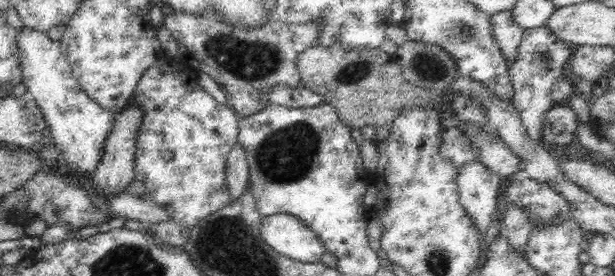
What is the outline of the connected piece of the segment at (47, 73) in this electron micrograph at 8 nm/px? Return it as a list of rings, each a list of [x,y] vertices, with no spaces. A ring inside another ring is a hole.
[[[24,27],[17,31],[17,45],[27,94],[35,100],[67,168],[72,169],[80,181],[94,176],[93,172],[104,158],[106,138],[112,132],[115,114],[104,110],[84,92],[61,51],[60,41],[52,41],[48,31]]]

